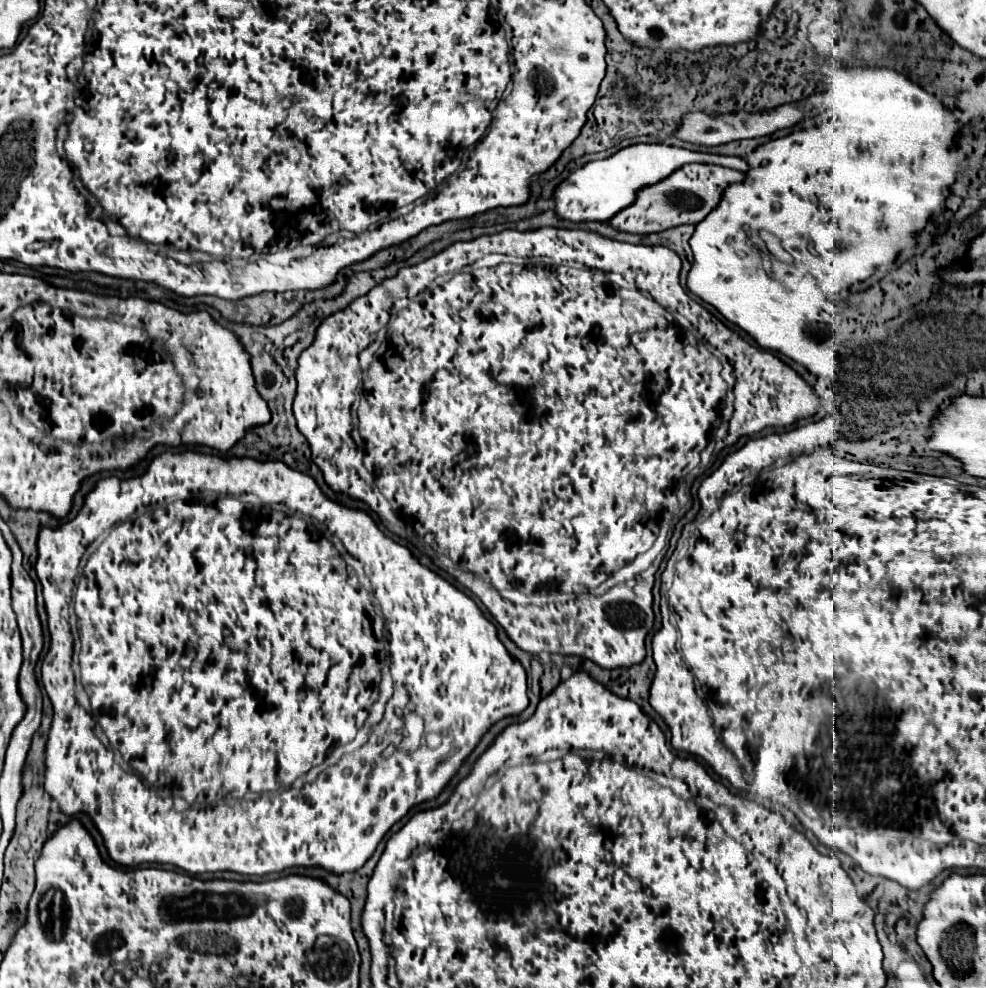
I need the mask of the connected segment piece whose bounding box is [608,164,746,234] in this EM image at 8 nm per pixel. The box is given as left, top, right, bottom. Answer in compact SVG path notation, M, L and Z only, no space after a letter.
M688 164L676 170L676 174L664 178L664 182L640 190L640 198L636 198L634 206L628 206L628 210L622 210L622 214L616 214L616 218L608 222L612 222L616 230L634 234L664 232L680 224L698 224L720 204L722 194L730 184L740 184L744 180L746 174L738 170L708 164Z

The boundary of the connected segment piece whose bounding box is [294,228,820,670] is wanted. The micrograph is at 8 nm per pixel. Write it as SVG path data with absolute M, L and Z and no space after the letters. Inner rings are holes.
M538 228L537 230L530 230L530 232L518 232L518 230L506 229L500 234L482 236L482 238L476 238L472 242L456 242L434 258L428 258L416 266L402 268L394 278L388 278L386 282L376 286L374 290L370 290L370 294L356 298L346 310L328 316L318 326L316 342L312 342L312 346L308 350L304 350L304 354L300 354L300 358L298 358L298 372L296 372L298 394L294 398L296 428L306 436L306 440L312 448L312 460L322 470L326 484L334 492L345 493L353 499L370 504L372 510L376 510L380 514L380 518L384 520L384 524L392 532L396 532L402 538L412 540L416 546L426 548L428 550L426 554L432 556L436 566L446 570L450 576L454 576L460 584L464 584L472 594L476 594L482 600L482 604L488 608L488 612L494 616L494 620L508 632L508 636L514 640L514 644L520 650L524 650L528 654L540 654L540 652L576 654L576 656L588 658L588 660L592 660L598 666L608 668L608 670L638 664L646 656L644 638L652 630L652 624L654 624L652 586L654 586L654 572L658 570L659 564L647 569L646 572L640 572L634 580L628 580L628 582L614 586L606 594L594 596L590 592L588 594L580 594L580 592L586 592L590 588L600 586L612 572L620 570L624 564L632 562L638 554L646 552L654 544L654 540L658 538L658 518L660 518L660 512L664 512L664 508L666 508L666 512L661 513L662 521L670 523L673 519L673 512L678 506L678 500L680 507L675 513L674 519L680 519L692 507L693 501L689 492L676 490L676 488L684 480L684 476L692 468L696 468L698 464L700 464L699 475L703 475L710 468L715 441L711 439L708 443L708 436L717 429L720 417L721 425L714 436L716 439L724 439L723 445L725 447L725 444L732 446L740 436L752 436L752 434L756 434L768 426L790 426L796 420L814 416L818 406L820 406L818 394L800 374L796 374L796 370L786 366L774 354L748 344L738 332L724 326L716 316L712 316L696 300L692 300L680 286L680 268L682 268L682 264L680 264L678 254L666 246L642 246L642 244L634 246L634 244L616 242L616 240L610 240L610 238L604 238L600 234L586 232L586 230ZM489 254L494 254L494 260L490 260L490 267L496 266L496 268L480 268L480 270L474 270L470 274L460 272L464 266L470 266ZM530 257L534 257L535 266L540 263L543 268L536 268L534 272L528 272L524 266L518 266L518 264L524 265L524 261ZM446 272L456 272L456 274L452 278L449 276L441 277L438 283L434 282L436 276L442 276ZM400 298L414 298L410 304L412 312L406 314L406 322L400 328L402 336L394 332L396 330L394 326L390 326L388 350L378 352L376 360L372 362L368 372L364 372L359 366L358 356L364 348L368 348L374 342L378 330L388 322L394 302ZM683 317L688 318L688 322L702 334L702 338L714 347L706 348L690 332L679 328L679 320L682 320ZM363 374L366 394L364 394L360 408L358 408L359 435L357 422L353 423L352 429L352 406L357 398L356 390L362 383ZM553 586L562 592L574 592L578 596L574 600L568 600L566 604L555 604L553 603Z

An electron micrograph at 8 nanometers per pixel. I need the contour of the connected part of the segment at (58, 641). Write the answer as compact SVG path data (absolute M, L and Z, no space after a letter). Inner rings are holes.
M188 450L188 452L162 452L162 454L158 454L158 456L156 456L156 458L152 458L152 462L150 462L150 464L148 464L148 468L146 468L146 472L144 472L144 474L142 474L142 476L134 476L134 478L126 478L126 480L120 480L120 478L116 478L116 476L108 476L108 478L102 478L102 480L100 480L100 482L98 482L98 484L96 484L96 488L94 488L94 490L92 490L92 492L88 492L88 496L86 496L86 498L84 498L84 506L82 506L82 508L80 508L80 512L78 512L78 514L76 514L76 518L74 518L74 520L70 520L70 522L64 522L64 524L62 524L62 526L58 526L58 528L46 528L46 526L42 526L42 528L40 528L40 534L38 534L38 560L36 560L36 566L34 566L34 568L36 568L36 574L38 574L38 580L40 580L40 584L42 584L42 594L44 594L44 606L46 606L46 614L48 614L48 630L50 630L50 650L48 650L48 654L46 654L46 656L44 656L44 660L42 660L42 678L40 678L40 680L42 680L42 686L44 686L44 690L46 690L46 692L48 692L48 698L50 698L50 702L52 702L52 708L54 708L54 718L52 718L52 724L50 724L50 732L48 732L48 736L46 736L46 748L44 748L44 754L46 754L46 758L44 758L44 766L46 766L46 770L44 770L44 782L42 782L42 786L44 786L44 792L48 792L48 794L50 794L50 798L52 798L52 800L54 800L54 802L58 802L58 806L60 806L60 812L64 812L64 814L66 814L66 816L76 816L76 814L80 814L80 812L84 812L84 814L88 814L88 816L90 816L90 820L92 820L92 824L94 824L94 826L96 826L96 830L98 830L98 832L100 832L100 836L102 836L102 840L104 840L104 846L106 846L106 850L108 850L108 856L110 856L110 860L112 860L112 862L116 862L116 864L120 864L120 866L138 866L138 864L148 864L148 862L160 862L160 864L172 864L172 866L176 866L176 868L180 868L180 870L184 870L184 872L190 872L190 874L194 874L194 876L196 876L196 874L204 874L204 872L236 872L236 874L242 874L242 876L266 876L266 874L272 874L272 872L282 872L282 870L286 870L286 868L324 868L324 870L326 870L326 872L332 872L332 874L338 874L338 876L340 876L340 874L344 874L344 872L356 872L356 870L360 870L360 868L362 868L362 866L364 866L364 862L366 862L366 860L368 860L368 858L370 858L370 856L372 856L372 854L374 854L374 850L376 850L376 846L378 846L378 842L380 842L380 840L382 840L382 836L384 836L384 834L386 834L386 832L388 832L388 830L390 830L390 828L392 828L392 826L394 826L394 824L396 824L396 822L398 822L398 820L402 820L402 816L404 816L404 814L406 814L406 812L408 812L408 810L410 810L410 806L414 806L414 804L420 804L420 802L424 802L424 800L434 800L434 798L436 798L436 794L440 794L440 792L442 792L442 790L444 790L444 786L446 786L446 784L448 784L448 782L450 782L450 778L452 778L452 776L454 776L454 774L456 774L456 772L458 772L458 768L460 768L460 764L462 764L462 762L464 762L464 758L466 758L466 756L468 756L468 754L470 754L470 752L472 752L472 750L474 750L474 746L476 746L476 744L478 744L478 742L480 742L480 738L482 738L482 734L484 734L484 732L486 732L486 730L488 730L488 726L492 726L492 724L494 724L494 722L498 722L498 720L502 720L502 718L506 718L506 716L516 716L516 714L520 714L520 712L522 712L522 710L524 710L524 708L526 708L526 706L528 706L528 696L526 696L526 690L528 690L528 688L526 688L526 672L524 672L524 668L522 668L522 664L520 664L520 662L518 662L518 660L516 660L516 658L514 658L514 656L510 656L510 652L508 652L508 650L506 650L506 648L504 648L504 644L502 644L502 642L500 642L500 638L498 638L498 630L496 630L496 626L494 626L494 624L492 624L492 622L490 622L490 620L488 620L488 618L486 618L486 616L484 616L484 612L482 612L482 610L480 610L480 608L478 608L478 604L476 604L476 602L474 602L474 600L472 600L472 598L470 598L470 596L466 596L466 594L464 594L464 592L462 592L462 590L458 590L458 588L456 588L456 586L454 586L454 584L450 584L450 582L448 582L448 580L444 580L444 578L442 578L442 576L440 576L440 574L436 574L436 572L432 572L432 570L430 570L430 568L428 568L428 566L424 566L424 564L420 564L420 562L418 562L418 558L416 558L416 556L414 556L414 554L412 554L412 552L410 552L410 548L406 548L406 546L402 546L402 544L398 544L398 542L394 542L394 540L392 540L392 538L388 538L388 536L386 536L386 534L384 534L384 532L382 532L382 530L380 530L380 528L378 528L378 526L376 526L376 522L374 522L374 520L372 520L372 518L370 518L370 514L368 514L368 512L366 512L366 510L358 510L358 508L348 508L348 506L344 506L344 504L340 504L340 502L334 502L334 500L330 500L330 498L328 498L328 496L324 496L324 494L322 494L322 490L320 490L320 488L318 488L318 484L316 484L316 482L314 482L314 478L312 478L312 476L308 476L308 474L302 474L302 472L298 472L298 470L294 470L294 468L290 468L290 466L288 466L288 464L284 464L284 462L280 462L280 460L264 460L264 462L258 462L258 460L254 460L254 458L238 458L238 456L232 456L232 458L220 458L220 456L216 456L216 454L202 454L202 452L190 452L190 450ZM246 492L254 492L254 494L256 494L256 496L258 496L258 498L260 498L260 500L262 500L262 502L266 502L266 504L270 504L270 502L282 502L282 504L286 504L286 506L288 506L288 508L290 508L290 510L298 510L298 512L300 512L300 514L302 514L302 518L292 518L292 516L286 516L286 514L264 514L264 510L256 510L256 508L252 508L252 506L250 506L250 504L242 504L242 502L240 502L240 500L238 500L238 498L236 498L236 496L234 496L234 494L246 494ZM106 528L110 528L110 530L112 530L112 532L110 532L110 534L108 534L108 536L106 536L106 538L104 538L104 542L102 542L102 544L100 544L100 546L98 546L98 548L96 548L96 552L92 552L92 554L90 554L90 558L88 558L88 562L86 562L86 566L84 566L84 570L82 570L82 574L80 574L80 580L78 580L78 584L76 584L76 594L74 594L74 610L76 610L76 616L78 616L78 628L80 628L80 684L82 684L82 688L84 688L84 690L86 690L86 694L88 694L88 696L90 696L90 714L92 714L92 716L94 716L94 718L92 718L92 716L90 716L90 714L88 714L88 712L86 712L86 710L84 710L84 708L80 708L80 706L78 706L78 704L76 704L76 700L74 700L74 686L72 686L72 684L74 684L74 676L72 676L72 670L70 670L70 660L72 660L72 634L70 634L70 628L68 628L68 622L66 622L66 616L64 616L64 606L70 606L70 594L72 594L72 586L74 586L74 576L76 576L76 574L78 574L78 562L80 562L80 558L82 558L82 554L84 554L84 550L86 550L86 546L88 546L88 542L92 542L92 540L94 540L94 538L96 538L96 536L100 536L100 534L102 534L102 532L104 532L104 530L106 530ZM328 532L332 532L332 534L334 534L334 536L338 536L338 538L340 538L340 540L342 540L342 544L344 544L344 548L346 548L346 552L350 552L350 554L352 554L352 556L354 556L354 558L358 558L358 560L362 560L362 562L364 562L364 570L366 570L366 574L368 574L368 578L370 578L370 582L372 582L372 588L374 588L374 596L376 596L376 600L378 600L378 602L380 602L380 606L382 606L382 614L384 614L384 616L386 616L386 622L388 622L388 632L390 632L390 652L392 652L392 654L390 654L390 672L392 672L392 677L391 677L391 674L390 674L390 672L389 672L389 664L388 664L388 663L384 663L384 664L383 664L383 668L382 668L382 662L380 662L380 658L378 658L378 652L380 652L380 648L382 648L382 646L384 646L384 642L386 642L386 638L384 638L384 626L386 626L386 622L384 622L384 618L380 618L380 616L378 616L378 614L376 614L376 608L374 608L374 604L372 604L372 598L370 598L370 594L368 594L368 590L366 590L366 588L364 588L364 586L362 586L362 584L360 584L360 582L358 582L358 576L356 576L356 572L354 572L354 570L352 570L352 568L350 568L350 566L348 566L348 564L346 564L346 562L344 562L344 560L342 560L342 556L340 556L340 552L338 552L338 550L336 550L336 548L334 548L334 544L332 544L332 540L330 540L330 538L328 538ZM138 680L140 680L140 696L138 696L138 692L136 692L136 696L132 696L132 684L138 684ZM94 720L96 720L96 722L98 722L98 724L100 724L100 728L102 728L102 732L104 732L104 734L106 734L106 738L108 738L108 742L110 742L110 746L112 746L112 748L114 748L114 750L118 750L118 752L120 752L120 754L122 754L122 758L124 758L124 762L126 762L126 764L128 764L128 766L130 766L130 768L132 768L132 770L134 770L134 772L126 772L126 770L122 770L122 766L120 766L120 764L118 764L118 762L116 762L116 760L114 760L114 756L112 756L112 750L106 750L106 748L104 748L104 746L102 746L102 744L100 744L100 740L98 740L98 738L96 738L96 736L94 736L94 732L92 732L92 726L94 726ZM413 724L424 724L424 728L423 728L423 736L422 736L422 738L421 738L421 745L422 745L422 746L421 746L421 747L422 747L422 748L420 748L420 750L414 750L414 752L398 752L398 750L396 750L396 752L392 752L392 747L397 747L397 746L399 746L399 744L400 744L400 743L401 743L401 741L402 741L402 736L403 736L403 735L402 735L402 733L401 733L401 729L402 729L402 728L401 728L401 727L400 727L400 726L406 726L406 725L410 725L410 728L411 728L411 729L412 729L412 725L413 725ZM350 740L353 740L353 741L352 741L352 742L351 742L351 743L350 743L350 745L349 745L349 747L351 747L351 748L348 748L348 749L347 749L347 750L346 750L346 749L345 749L345 748L344 748L344 747L339 747L339 746L338 746L338 747L337 747L337 745L336 745L336 746L334 746L334 744L338 744L338 742L344 742L344 744L346 744L346 742L350 742ZM355 749L358 749L358 750L357 750L357 751L356 751L356 752L355 752L355 754L354 754L354 756L343 756L343 755L344 755L344 754L346 754L346 753L348 753L348 752L350 752L350 751L351 751L351 750L355 750ZM328 766L330 766L330 768L326 768L326 770L324 770L324 772L322 772L322 774L320 774L320 776L318 776L318 775L317 775L317 772L318 772L318 771L317 771L317 770L321 770L321 769L323 769L323 768L325 768L325 767L328 767ZM164 788L168 788L168 790L172 790L172 792L182 792L182 790L202 790L202 794L204 794L204 796L206 796L206 808L208 808L208 810L196 810L196 808L186 808L186 810L184 810L184 812L178 812L178 810L174 810L174 806L172 806L172 798L162 798L162 796L160 796L160 790L164 790Z

